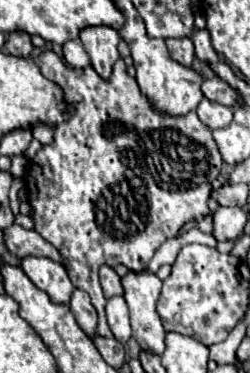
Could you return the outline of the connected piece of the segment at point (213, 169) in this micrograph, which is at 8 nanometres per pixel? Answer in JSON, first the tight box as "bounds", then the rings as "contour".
{"bounds":[26,50,222,336],"contour":[[[52,50],[34,58],[34,64],[48,80],[60,86],[64,100],[72,106],[72,116],[54,126],[54,142],[42,146],[30,164],[26,176],[30,218],[34,230],[66,260],[72,284],[90,294],[92,304],[98,310],[96,332],[100,336],[112,336],[104,316],[106,298],[98,280],[98,268],[102,264],[124,264],[130,270],[146,268],[156,248],[164,240],[178,236],[180,228],[188,222],[196,222],[198,230],[210,234],[212,216],[208,196],[212,182],[220,174],[222,156],[212,138],[212,130],[202,124],[194,110],[186,116],[164,116],[156,112],[136,78],[126,74],[127,66],[122,58],[114,64],[114,72],[108,80],[100,78],[92,66],[68,66]]]}

